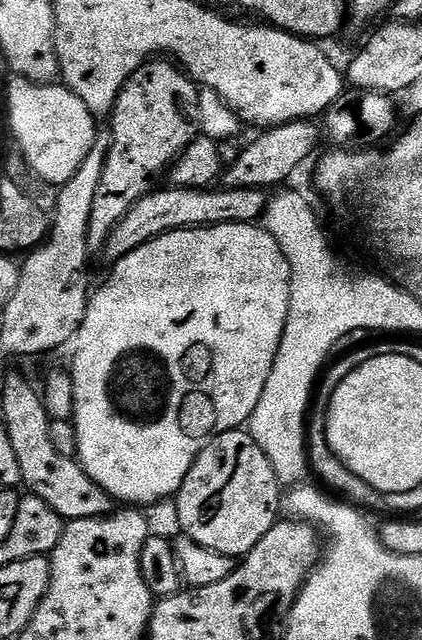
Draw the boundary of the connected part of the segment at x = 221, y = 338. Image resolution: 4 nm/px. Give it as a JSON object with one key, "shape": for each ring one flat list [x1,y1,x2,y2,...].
{"shape":[[251,223,174,229,144,243,127,257,113,262,111,269,114,270,111,271,110,278,98,290,93,290,90,303,86,306,84,323,78,328,78,334,72,342,74,362,68,365,68,372,74,384,72,420,78,444,76,460,97,485,108,491,115,502,125,503,130,507,147,507,146,505,154,505,165,497,173,498,184,483,192,463,209,441,230,429,242,429,256,410,269,372,272,371,288,318,290,264,270,232]]}

